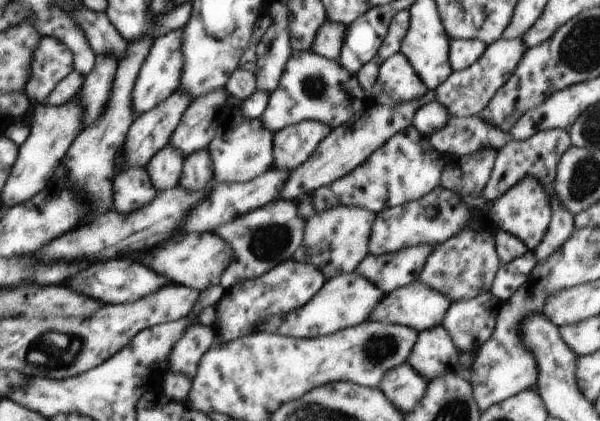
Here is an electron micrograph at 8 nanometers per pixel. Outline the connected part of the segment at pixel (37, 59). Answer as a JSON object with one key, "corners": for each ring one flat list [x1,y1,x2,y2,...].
{"corners":[[42,36,39,48,32,54,29,78,24,86,31,103,46,104,45,98,55,88,61,78,65,78,72,68,72,54,59,40]]}

